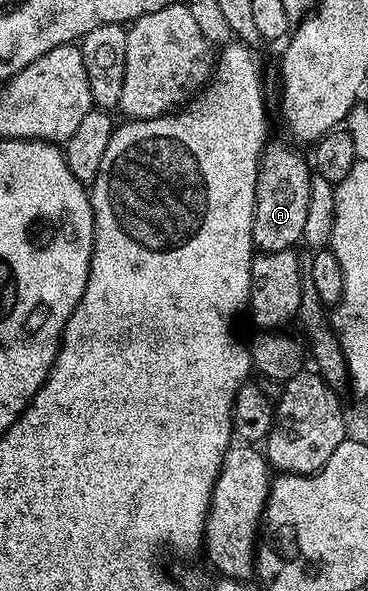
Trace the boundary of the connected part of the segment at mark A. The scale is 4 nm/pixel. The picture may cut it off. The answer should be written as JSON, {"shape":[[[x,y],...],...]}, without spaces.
{"shape":[[[268,146],[264,150],[263,157],[259,161],[259,176],[255,186],[255,216],[253,217],[253,229],[251,230],[252,244],[260,252],[274,253],[277,251],[290,251],[303,237],[305,217],[308,216],[310,185],[313,178],[312,168],[306,154],[294,151],[291,147]]]}

